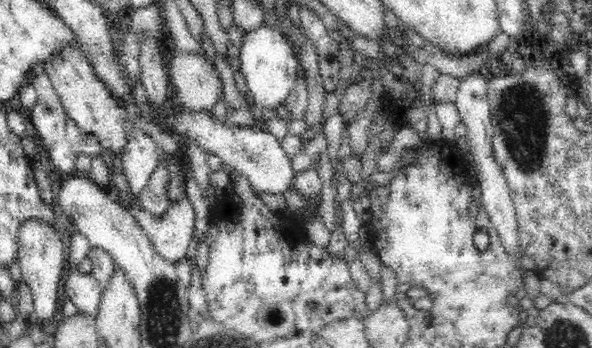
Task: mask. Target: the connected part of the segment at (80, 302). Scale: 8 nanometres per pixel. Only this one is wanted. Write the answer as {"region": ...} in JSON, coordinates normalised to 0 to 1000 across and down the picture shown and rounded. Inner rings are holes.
{"region":[[[123,767],[115,790],[110,833],[111,848],[135,899],[164,914],[177,833],[166,805],[160,805],[154,787],[139,784]]]}

